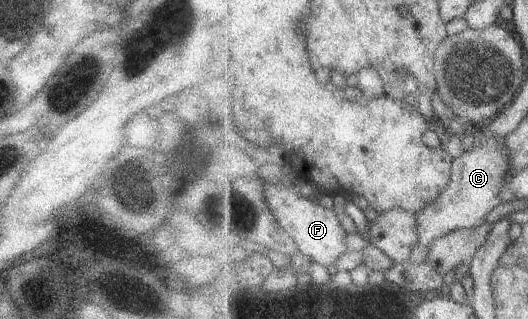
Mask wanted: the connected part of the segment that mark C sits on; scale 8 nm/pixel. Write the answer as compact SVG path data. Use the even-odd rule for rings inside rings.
M504 138L480 139L471 151L454 160L450 184L447 184L442 195L435 203L427 206L416 214L416 246L413 248L410 260L413 263L427 261L430 245L439 237L446 236L458 229L470 229L486 223L485 216L489 210L499 205L499 192L506 187L506 178L510 161L504 150Z

